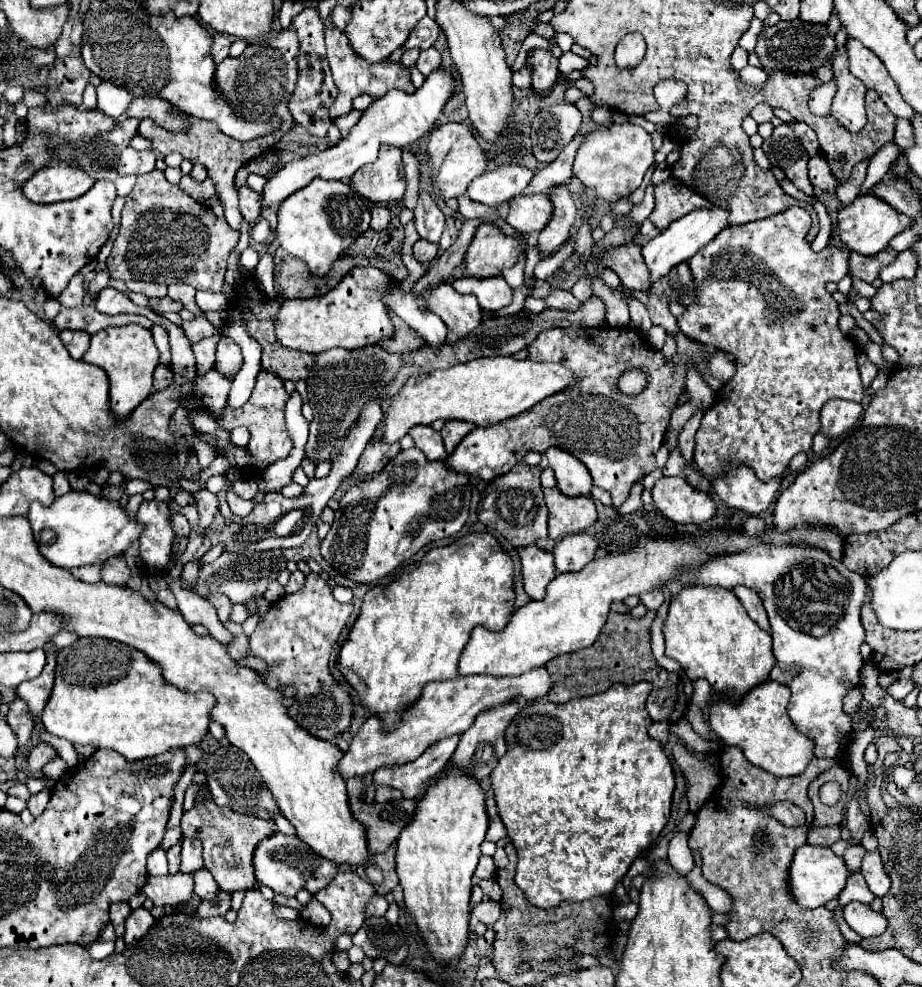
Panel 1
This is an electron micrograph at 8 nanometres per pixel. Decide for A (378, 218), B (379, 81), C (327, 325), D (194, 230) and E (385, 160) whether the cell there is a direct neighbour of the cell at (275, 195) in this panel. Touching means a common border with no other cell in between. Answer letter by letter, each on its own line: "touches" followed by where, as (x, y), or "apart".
A: apart
B: touches (394, 89)
C: apart
D: apart
E: touches (377, 157)

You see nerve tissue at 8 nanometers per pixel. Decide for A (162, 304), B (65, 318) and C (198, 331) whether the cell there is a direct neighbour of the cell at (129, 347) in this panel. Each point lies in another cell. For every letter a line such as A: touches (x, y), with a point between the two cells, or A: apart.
A: apart
B: touches (121, 326)
C: apart

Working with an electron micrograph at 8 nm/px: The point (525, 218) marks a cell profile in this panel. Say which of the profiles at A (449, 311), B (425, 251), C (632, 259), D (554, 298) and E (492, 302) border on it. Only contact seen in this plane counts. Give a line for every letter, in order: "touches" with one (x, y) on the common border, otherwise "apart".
A: apart
B: apart
C: apart
D: apart
E: apart

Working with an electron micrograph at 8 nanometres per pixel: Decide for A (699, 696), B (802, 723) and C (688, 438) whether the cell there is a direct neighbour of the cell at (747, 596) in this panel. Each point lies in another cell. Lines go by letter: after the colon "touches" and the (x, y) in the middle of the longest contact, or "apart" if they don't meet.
A: apart
B: touches (760, 600)
C: apart

